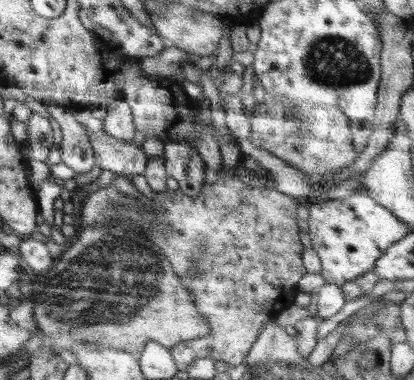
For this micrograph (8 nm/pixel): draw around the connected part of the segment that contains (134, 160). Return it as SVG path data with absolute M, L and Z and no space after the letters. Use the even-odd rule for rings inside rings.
M84 124L94 149L95 165L101 170L110 170L117 175L128 178L143 174L147 165L147 158L142 147L131 141L123 141L102 131L91 131Z

